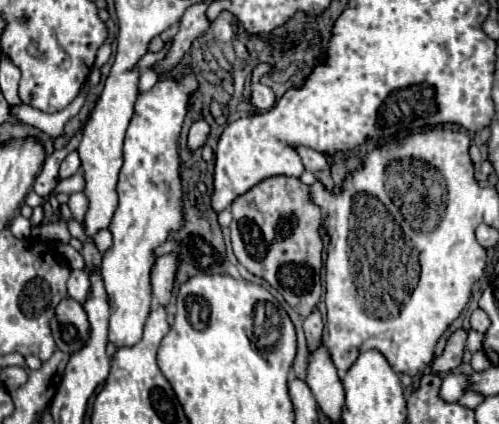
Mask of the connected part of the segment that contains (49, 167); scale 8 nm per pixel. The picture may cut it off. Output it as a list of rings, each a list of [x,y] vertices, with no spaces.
[[[76,134],[66,148],[56,150],[56,152],[44,162],[44,168],[42,168],[40,176],[38,176],[36,182],[34,182],[34,192],[36,192],[38,196],[46,196],[48,192],[52,192],[52,190],[56,188],[56,184],[58,184],[58,166],[60,166],[60,162],[66,158],[66,154],[70,154],[72,150],[76,150],[78,142],[80,142],[80,134]]]

